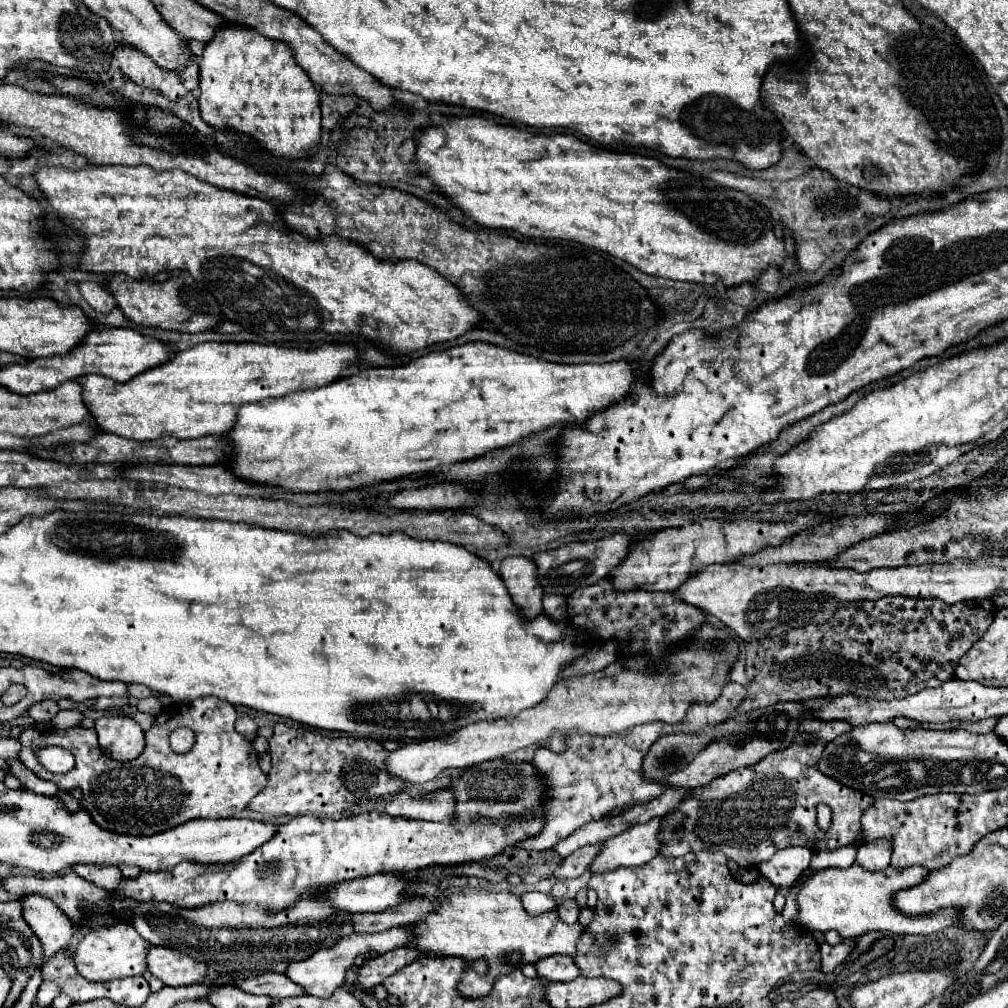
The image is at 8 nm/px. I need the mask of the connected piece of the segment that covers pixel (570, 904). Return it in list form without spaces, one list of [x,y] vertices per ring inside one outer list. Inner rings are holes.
[[[565,899],[565,901],[559,905],[557,913],[559,913],[559,919],[561,919],[563,923],[573,925],[573,923],[577,921],[577,917],[579,917],[579,907],[577,907],[575,899]]]

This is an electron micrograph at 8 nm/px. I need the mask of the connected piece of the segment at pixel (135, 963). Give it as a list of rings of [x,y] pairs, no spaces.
[[[115,923],[111,927],[101,927],[101,929],[91,929],[77,945],[73,953],[75,967],[81,977],[97,983],[97,981],[113,981],[113,979],[123,979],[123,977],[133,977],[133,975],[143,975],[147,965],[147,951],[149,943],[143,943],[143,937],[127,923]]]

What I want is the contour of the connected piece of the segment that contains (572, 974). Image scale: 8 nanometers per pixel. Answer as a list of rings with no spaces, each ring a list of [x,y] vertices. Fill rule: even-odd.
[[[549,955],[545,959],[539,959],[535,963],[535,969],[539,977],[551,981],[573,981],[575,977],[579,977],[579,969],[569,955]]]

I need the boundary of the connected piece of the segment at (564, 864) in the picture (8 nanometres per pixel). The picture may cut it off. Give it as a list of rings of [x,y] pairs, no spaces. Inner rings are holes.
[[[597,843],[597,845],[583,847],[577,853],[571,853],[569,857],[565,857],[559,863],[559,867],[549,877],[551,879],[573,879],[573,877],[579,877],[591,865],[591,861],[595,859],[595,855],[599,853],[599,847],[601,845]]]

